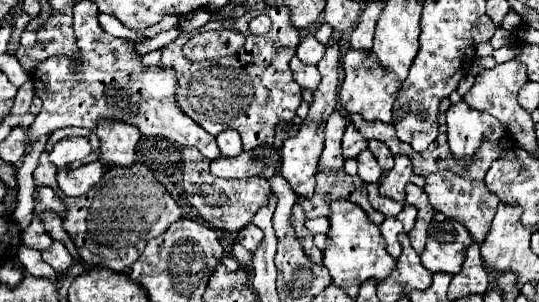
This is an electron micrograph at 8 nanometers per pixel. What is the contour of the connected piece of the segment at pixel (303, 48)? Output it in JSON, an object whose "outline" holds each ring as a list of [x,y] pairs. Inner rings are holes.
{"outline":[[[306,36],[306,38],[302,38],[302,42],[298,46],[298,58],[304,64],[318,64],[324,56],[324,50],[326,50],[326,46],[320,44],[314,36]]]}

